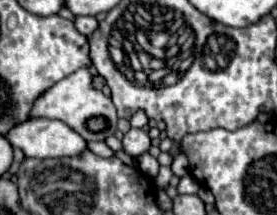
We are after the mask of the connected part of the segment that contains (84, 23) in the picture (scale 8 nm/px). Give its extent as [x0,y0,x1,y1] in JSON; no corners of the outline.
[73,16,97,36]

